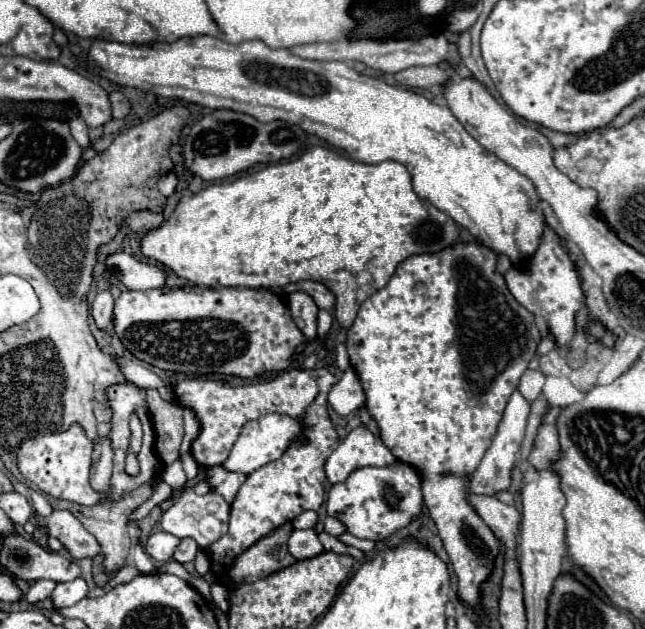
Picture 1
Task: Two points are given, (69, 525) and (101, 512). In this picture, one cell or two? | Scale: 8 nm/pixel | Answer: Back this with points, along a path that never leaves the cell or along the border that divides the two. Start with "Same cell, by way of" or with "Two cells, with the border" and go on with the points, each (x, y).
Two cells, with the border (53, 510), (66, 510), (73, 513), (78, 518), (78, 521), (85, 525), (85, 528), (94, 535), (96, 541), (100, 544), (101, 553)

